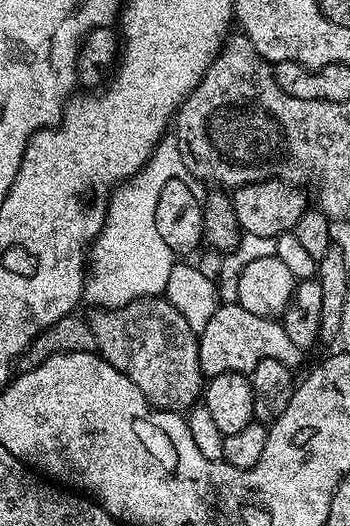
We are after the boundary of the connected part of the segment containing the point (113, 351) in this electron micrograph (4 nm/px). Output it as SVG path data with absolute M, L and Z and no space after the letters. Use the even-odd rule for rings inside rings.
M165 296L140 298L118 310L97 308L92 312L87 321L95 332L96 353L130 378L151 406L185 412L198 405L207 381L201 371L199 338Z

